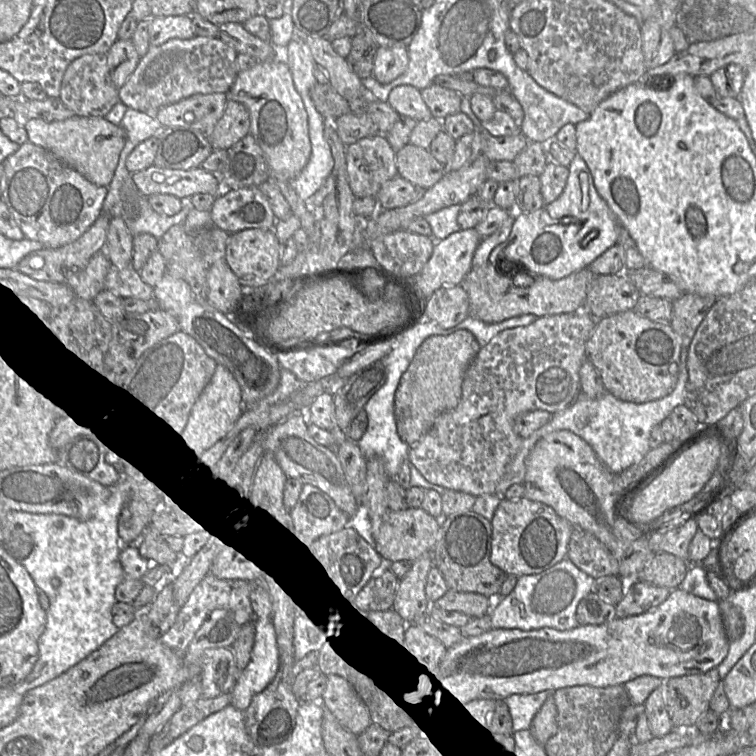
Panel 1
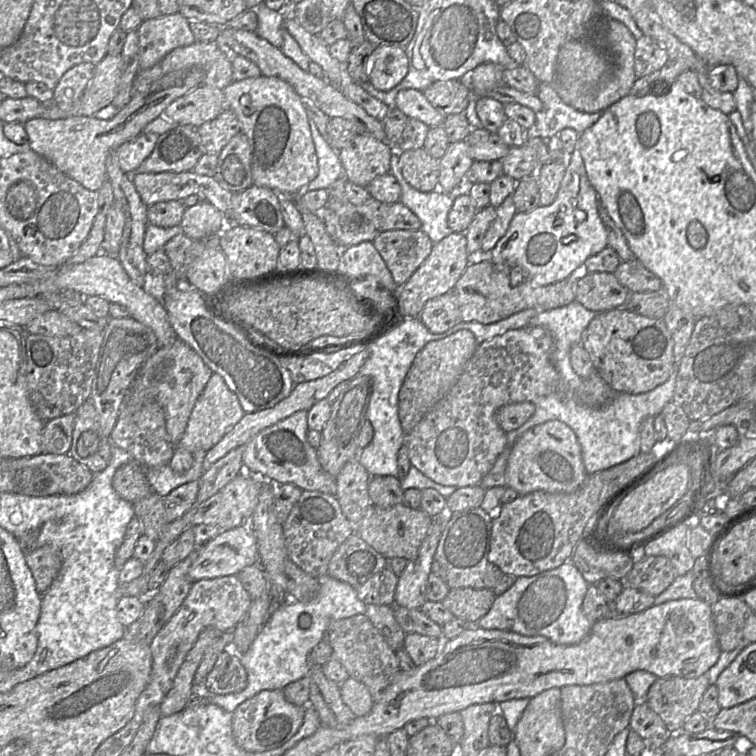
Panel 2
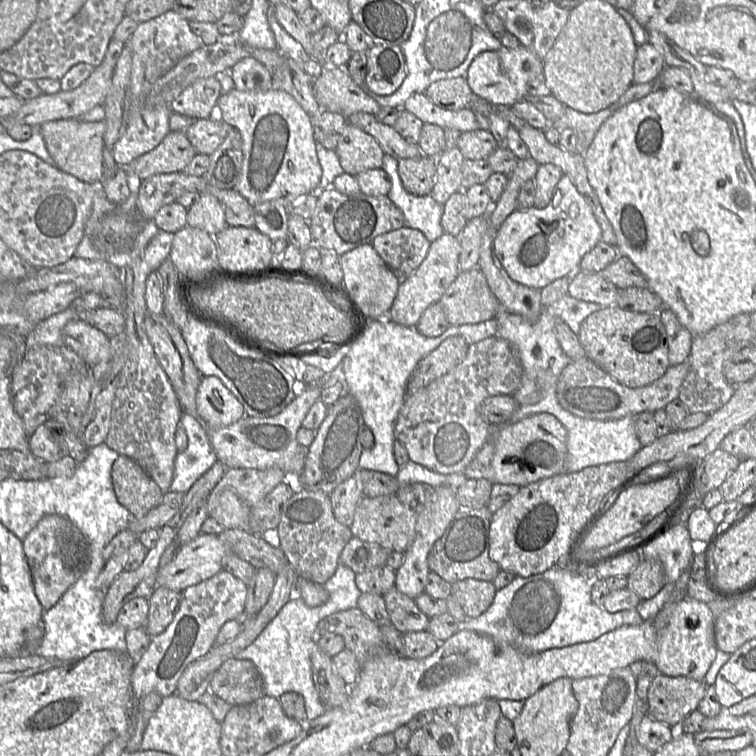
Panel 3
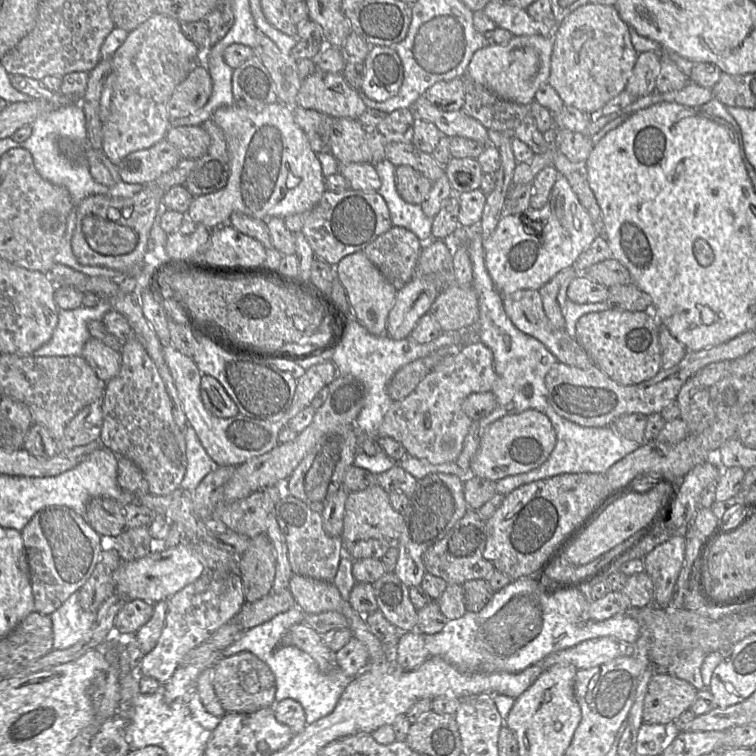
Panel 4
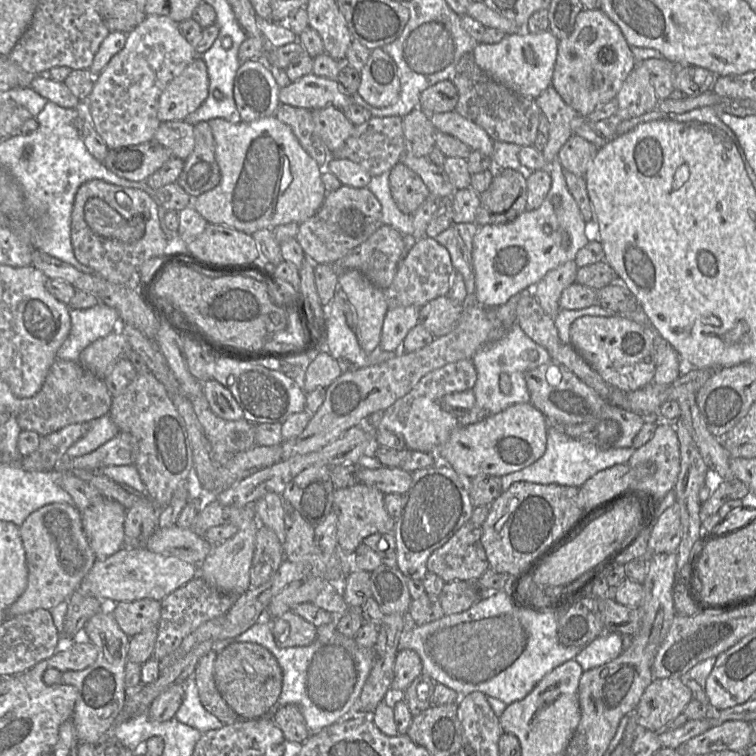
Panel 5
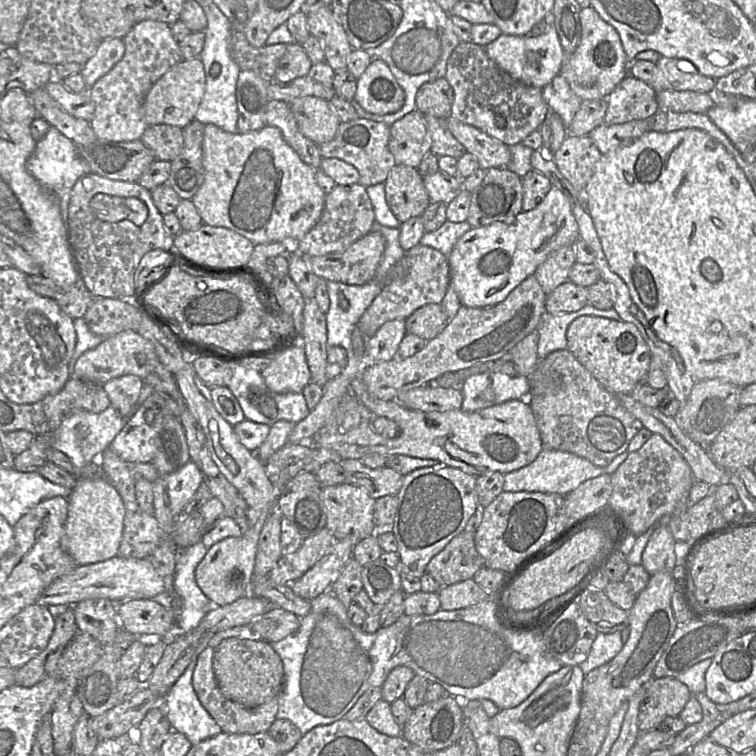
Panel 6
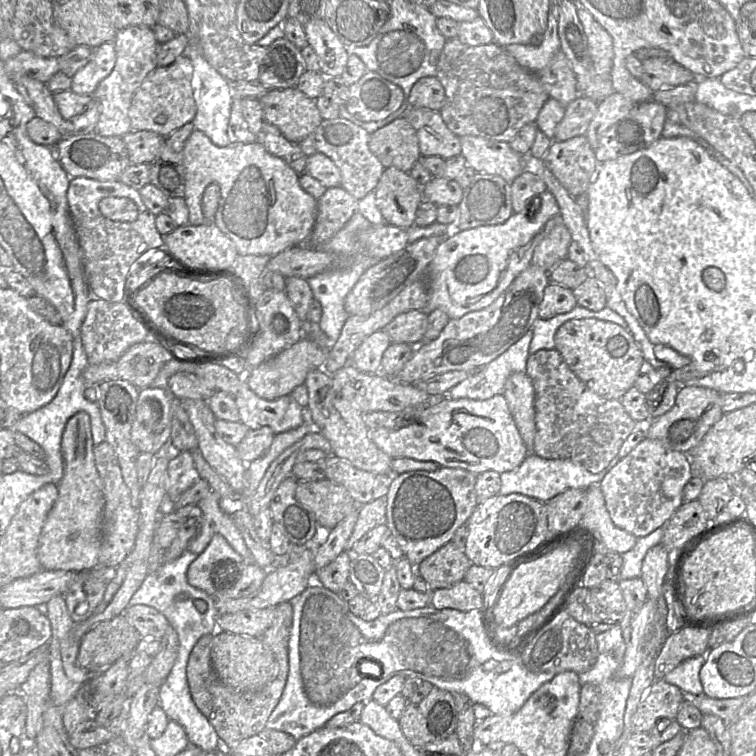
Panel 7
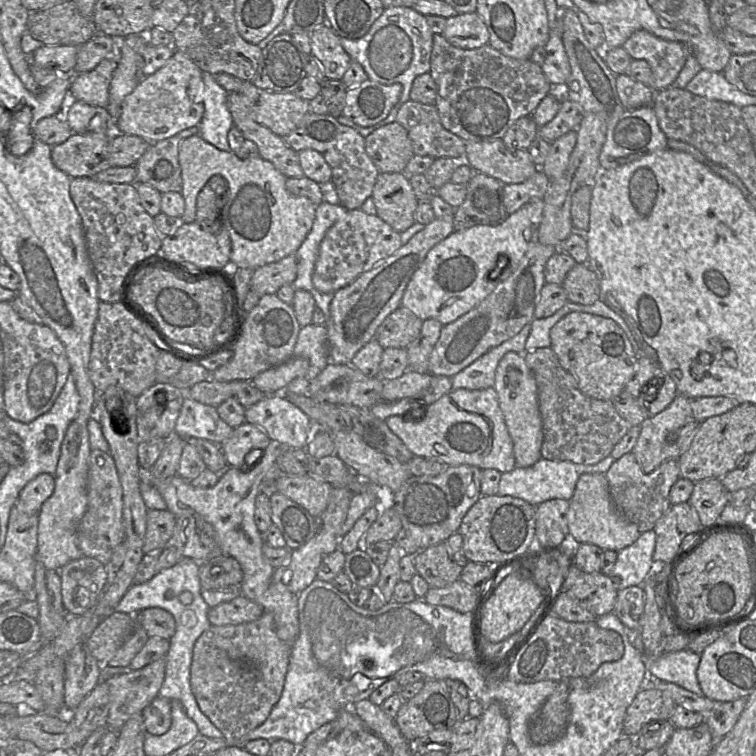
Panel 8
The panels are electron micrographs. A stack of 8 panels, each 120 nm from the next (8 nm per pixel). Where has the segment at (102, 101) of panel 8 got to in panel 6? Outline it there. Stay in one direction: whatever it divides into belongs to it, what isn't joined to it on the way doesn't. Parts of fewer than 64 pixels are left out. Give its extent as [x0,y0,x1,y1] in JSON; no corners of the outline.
[80,39,124,89]

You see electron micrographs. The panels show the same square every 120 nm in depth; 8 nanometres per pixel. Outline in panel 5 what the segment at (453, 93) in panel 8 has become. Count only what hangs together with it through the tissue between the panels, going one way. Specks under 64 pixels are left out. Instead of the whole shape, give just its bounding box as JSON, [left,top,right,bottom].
[451,52,542,146]

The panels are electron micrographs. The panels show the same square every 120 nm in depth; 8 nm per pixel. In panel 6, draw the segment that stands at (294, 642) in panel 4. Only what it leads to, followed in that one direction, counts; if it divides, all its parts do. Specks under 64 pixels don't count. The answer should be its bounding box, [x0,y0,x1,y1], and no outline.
[248,605,301,643]

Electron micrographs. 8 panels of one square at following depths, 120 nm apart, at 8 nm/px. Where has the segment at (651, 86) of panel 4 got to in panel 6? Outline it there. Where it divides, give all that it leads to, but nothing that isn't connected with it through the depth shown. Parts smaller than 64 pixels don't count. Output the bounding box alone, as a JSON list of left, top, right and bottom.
[603,74,660,124]

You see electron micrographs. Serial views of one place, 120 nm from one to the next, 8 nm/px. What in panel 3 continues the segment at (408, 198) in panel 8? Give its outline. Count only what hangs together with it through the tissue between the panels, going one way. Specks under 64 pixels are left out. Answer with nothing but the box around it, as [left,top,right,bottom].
[398,155,436,196]

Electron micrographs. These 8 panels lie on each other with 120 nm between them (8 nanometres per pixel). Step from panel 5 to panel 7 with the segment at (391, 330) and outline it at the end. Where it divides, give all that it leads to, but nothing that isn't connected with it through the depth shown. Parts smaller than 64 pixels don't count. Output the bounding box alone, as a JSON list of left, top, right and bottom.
[353,329,391,374]

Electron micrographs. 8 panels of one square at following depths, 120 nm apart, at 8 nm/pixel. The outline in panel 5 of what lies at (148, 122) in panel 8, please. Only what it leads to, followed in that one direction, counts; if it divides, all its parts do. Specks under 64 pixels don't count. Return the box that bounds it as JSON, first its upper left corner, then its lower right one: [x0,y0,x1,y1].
[158,56,208,120]

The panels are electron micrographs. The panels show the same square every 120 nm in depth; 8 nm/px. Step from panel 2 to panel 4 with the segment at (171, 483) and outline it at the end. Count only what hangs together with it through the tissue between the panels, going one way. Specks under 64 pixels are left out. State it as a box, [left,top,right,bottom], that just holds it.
[180,420,216,492]

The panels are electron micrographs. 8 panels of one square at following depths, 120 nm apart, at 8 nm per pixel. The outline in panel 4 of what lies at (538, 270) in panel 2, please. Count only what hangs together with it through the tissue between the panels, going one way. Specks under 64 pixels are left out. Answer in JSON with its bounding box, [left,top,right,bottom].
[483,174,597,295]

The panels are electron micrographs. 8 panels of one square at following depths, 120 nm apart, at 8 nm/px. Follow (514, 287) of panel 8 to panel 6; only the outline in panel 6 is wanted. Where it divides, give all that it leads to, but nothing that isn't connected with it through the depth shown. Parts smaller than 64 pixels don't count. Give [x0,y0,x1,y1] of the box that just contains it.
[363,275,546,401]

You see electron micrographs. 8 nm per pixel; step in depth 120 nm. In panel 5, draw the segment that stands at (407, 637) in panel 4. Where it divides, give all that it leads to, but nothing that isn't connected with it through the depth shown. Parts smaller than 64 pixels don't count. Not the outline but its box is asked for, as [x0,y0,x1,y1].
[390,649,423,698]

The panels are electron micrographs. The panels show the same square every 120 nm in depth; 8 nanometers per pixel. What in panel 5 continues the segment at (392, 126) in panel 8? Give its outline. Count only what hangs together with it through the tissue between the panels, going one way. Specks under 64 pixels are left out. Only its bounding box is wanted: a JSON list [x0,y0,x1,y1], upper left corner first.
[403,108,436,156]

